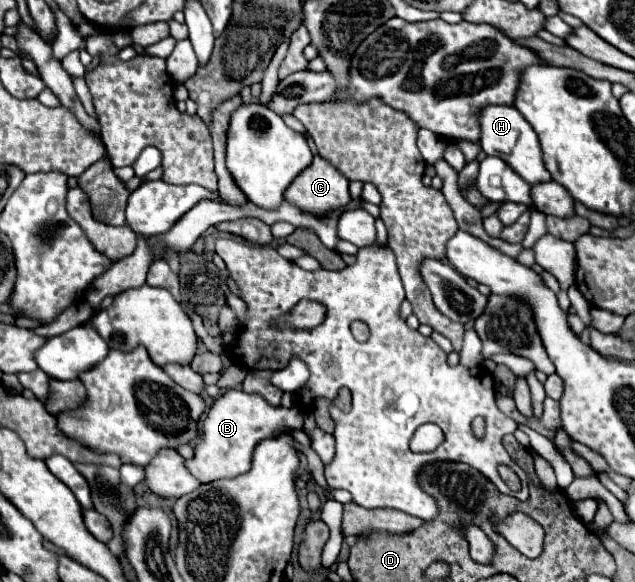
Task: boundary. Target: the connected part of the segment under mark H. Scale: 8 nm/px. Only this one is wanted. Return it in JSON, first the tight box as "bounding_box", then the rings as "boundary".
{"bounding_box":[481,106,551,186],"boundary":[[[489,106],[481,112],[481,148],[489,156],[497,156],[499,152],[499,158],[505,160],[531,186],[551,180],[549,170],[543,164],[537,134],[515,106]]]}

